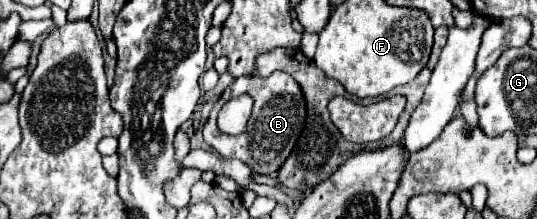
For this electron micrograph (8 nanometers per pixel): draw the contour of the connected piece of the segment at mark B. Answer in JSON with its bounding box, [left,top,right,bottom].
[203,72,305,174]

